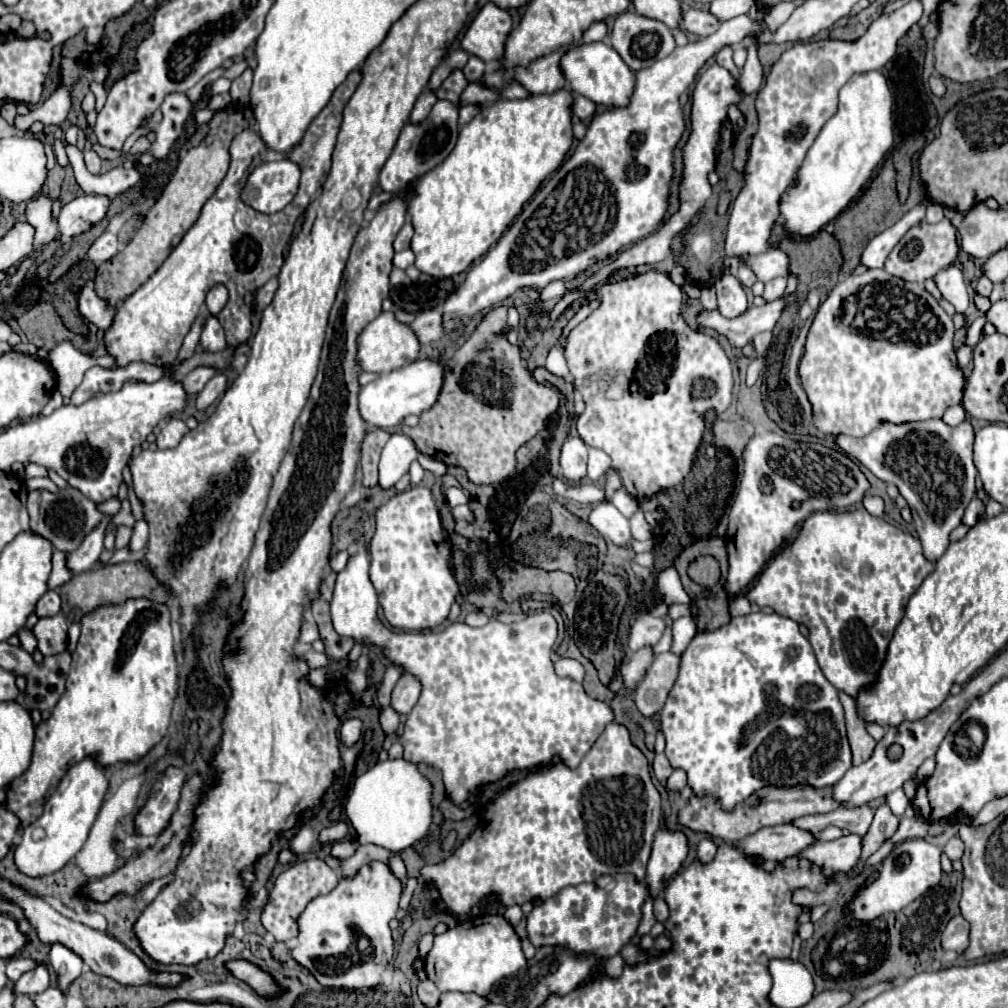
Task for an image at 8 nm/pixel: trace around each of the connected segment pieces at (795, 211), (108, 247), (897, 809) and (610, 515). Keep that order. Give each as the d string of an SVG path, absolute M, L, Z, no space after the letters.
M882 71L854 75L838 93L838 111L826 121L810 147L800 171L798 185L782 197L782 217L790 233L800 237L816 235L852 199L860 195L874 169L892 147L892 93Z
M96 239L88 249L88 259L96 265L110 261L120 251L118 239Z
M898 789L898 791L890 793L886 803L888 803L888 807L892 809L892 813L894 813L896 817L902 817L902 815L904 815L904 811L906 811L906 807L908 807L908 799L906 799L906 795L904 795L904 791L902 791L902 789Z
M612 503L596 505L588 521L606 541L612 541L616 547L630 547L630 523Z

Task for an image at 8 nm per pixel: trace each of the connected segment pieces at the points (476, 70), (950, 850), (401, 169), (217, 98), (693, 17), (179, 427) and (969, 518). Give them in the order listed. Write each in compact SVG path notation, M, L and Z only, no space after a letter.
M470 55L470 59L468 59L468 63L464 65L464 75L468 77L468 79L478 79L482 73L484 73L484 69L486 69L486 65L484 65L484 61L480 59L480 57L476 57L476 55Z
M952 837L952 839L946 843L944 853L948 855L950 861L956 861L956 859L960 859L962 853L964 853L964 843L962 843L958 837Z
M438 101L428 119L420 125L406 125L398 137L398 143L388 157L382 173L380 173L380 187L384 191L398 191L408 187L412 181L424 177L428 171L436 169L444 163L444 159L450 155L458 139L458 109L448 101Z
M229 93L213 95L213 96L211 96L211 98L209 100L207 108L212 109L212 110L224 109L231 102L232 102L232 99L231 99Z
M702 9L682 11L682 17L678 21L678 29L680 31L692 33L692 35L700 35L700 37L712 35L718 25L720 25L720 21L714 15L710 15L708 11L702 11Z
M168 419L168 423L162 427L162 431L158 433L156 437L156 445L158 449L170 449L170 447L176 447L180 443L180 439L188 433L188 427L182 419Z
M972 499L970 501L970 505L966 507L966 511L964 511L964 517L962 517L962 525L968 525L968 527L972 527L972 525L976 525L978 521L980 521L980 517L984 515L984 503L980 501L980 499Z

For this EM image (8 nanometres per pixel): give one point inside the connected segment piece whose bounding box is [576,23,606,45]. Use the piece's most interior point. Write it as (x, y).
(597, 32)

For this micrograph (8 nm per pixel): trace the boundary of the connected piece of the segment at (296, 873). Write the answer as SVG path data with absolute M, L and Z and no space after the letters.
M308 859L308 861L298 861L298 863L290 865L282 875L278 875L274 889L270 891L270 899L262 913L262 925L266 927L268 933L272 933L276 937L276 941L287 941L285 944L289 949L295 948L298 945L296 937L298 935L298 917L302 915L302 911L314 897L330 893L338 885L338 881L340 881L338 873L332 867L328 867L322 859Z

